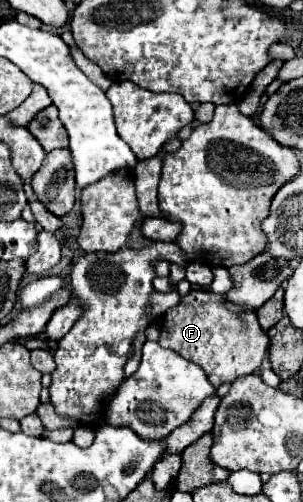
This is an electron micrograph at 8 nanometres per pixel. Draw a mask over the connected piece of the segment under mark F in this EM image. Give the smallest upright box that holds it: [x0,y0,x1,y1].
[159,287,269,389]

